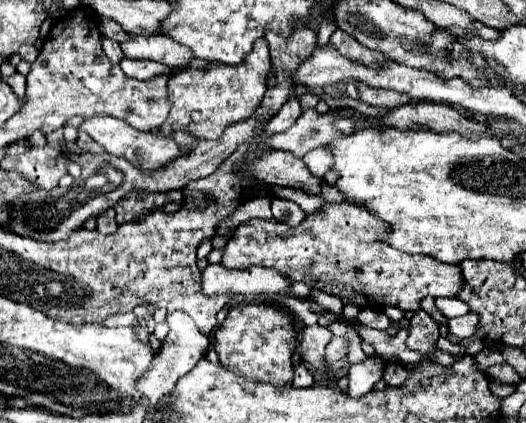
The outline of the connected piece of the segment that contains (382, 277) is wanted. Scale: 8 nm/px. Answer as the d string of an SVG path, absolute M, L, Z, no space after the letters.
M323 202L323 208L315 214L307 214L299 226L251 218L237 226L225 244L221 264L227 268L275 268L295 282L305 282L311 290L339 296L345 306L355 304L361 310L375 308L381 312L387 306L397 306L403 312L415 312L425 296L457 296L463 286L459 266L391 248L379 240L383 226L385 224L367 214L367 210L347 202Z

